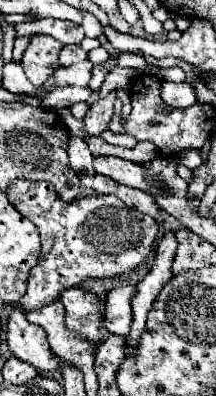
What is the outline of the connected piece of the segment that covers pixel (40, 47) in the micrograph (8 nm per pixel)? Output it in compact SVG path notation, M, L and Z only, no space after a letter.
M34 35L22 57L26 77L34 87L42 87L46 79L58 69L58 53L62 43L50 35Z

